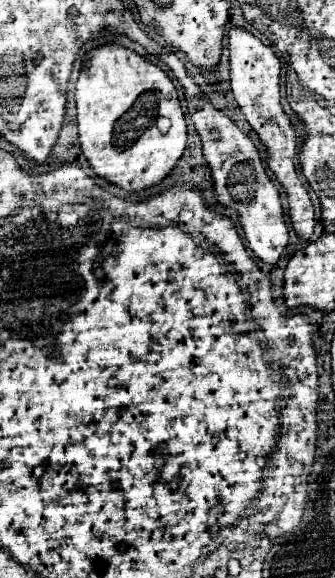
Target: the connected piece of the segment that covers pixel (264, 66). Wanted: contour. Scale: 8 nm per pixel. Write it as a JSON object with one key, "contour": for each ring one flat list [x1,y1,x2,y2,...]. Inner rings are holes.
{"contour":[[233,28,229,32,229,60,231,60,233,96,235,96,241,112,245,114,249,126,257,132,259,140,263,142,267,156,269,156,269,168,277,176,279,184,283,186,283,190,287,194,289,218,291,218,295,234,301,240,309,240,313,236,313,228,315,228,315,212,313,212,309,192,303,186,303,182,295,170,295,150,297,150,295,130,279,102,279,70,281,70,279,58,275,56,275,52,269,46,265,46,253,34,249,34,241,28]]}

